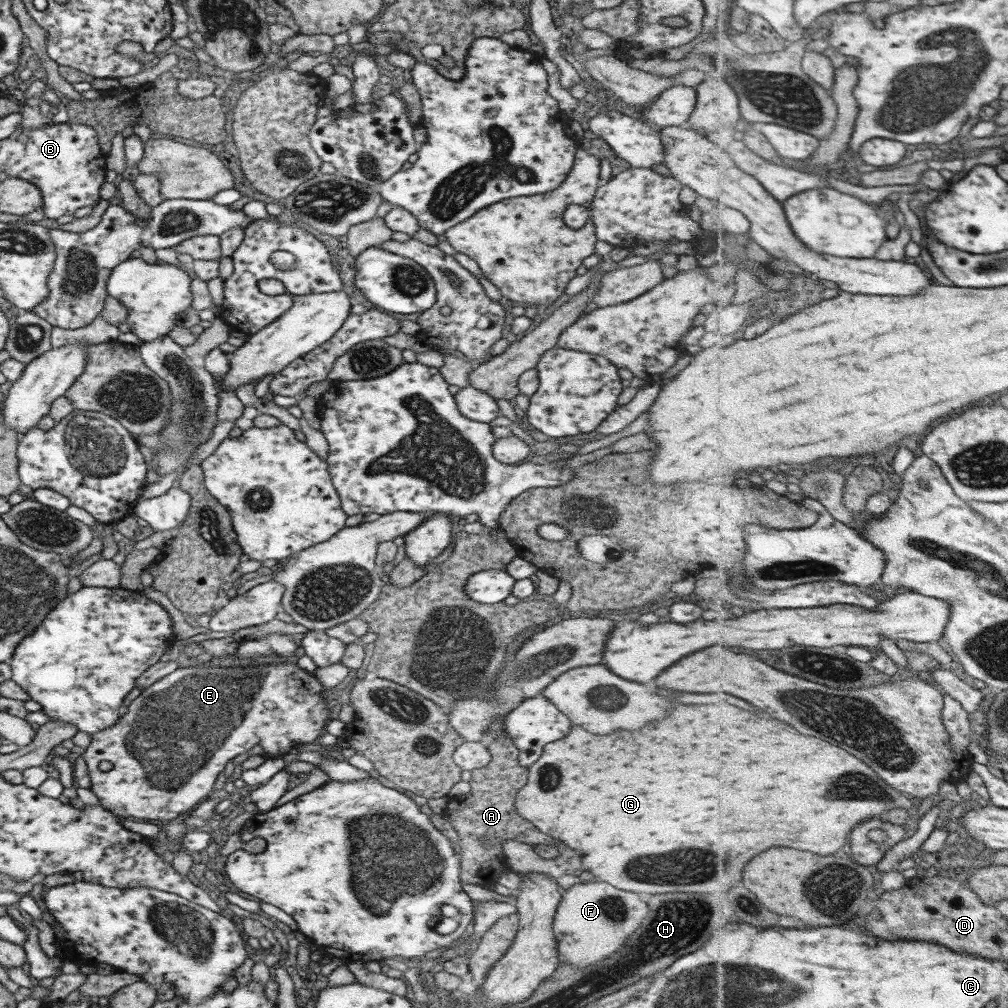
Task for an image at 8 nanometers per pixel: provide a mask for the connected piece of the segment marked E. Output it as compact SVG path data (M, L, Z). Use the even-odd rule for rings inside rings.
M203 659L197 665L177 668L171 674L160 678L152 686L144 689L138 698L132 700L132 703L127 708L128 712L118 719L118 723L114 727L92 735L90 746L82 752L89 777L91 778L91 789L100 800L101 806L112 812L116 817L126 818L131 816L144 821L168 820L172 822L178 816L190 810L202 798L212 797L219 793L219 784L222 782L224 768L226 768L228 762L238 755L246 753L258 745L264 750L266 759L276 759L286 755L297 744L313 743L318 739L322 734L325 722L330 720L330 711L327 705L324 704L322 693L323 687L318 678L313 673L302 670L296 663L290 661L285 661L281 664L264 665L258 665L253 662L253 665L244 667L222 667ZM101 763L112 763L112 767L108 771L103 771L100 768Z

